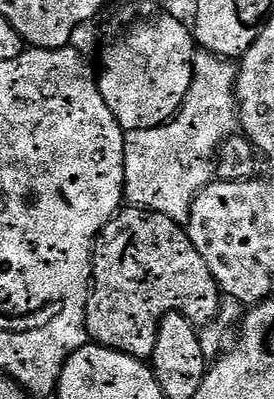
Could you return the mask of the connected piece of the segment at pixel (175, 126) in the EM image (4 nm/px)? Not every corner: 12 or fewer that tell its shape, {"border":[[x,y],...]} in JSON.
{"border":[[199,49],[178,113],[124,140],[125,201],[179,224],[239,129],[238,66]]}

